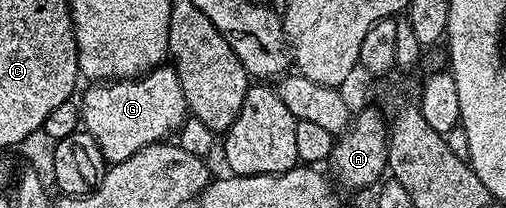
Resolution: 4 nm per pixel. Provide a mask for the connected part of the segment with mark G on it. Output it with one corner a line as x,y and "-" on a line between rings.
161,66
150,69
149,72
136,79
110,80
107,82
96,82
84,92
84,97
79,97
80,118
83,131
91,134
102,150
105,161
109,165
121,164
130,158
130,154
138,154
151,144
158,144
169,139
171,132
176,132
183,122
184,116
189,115
188,103
182,94
182,82
178,78
175,68

